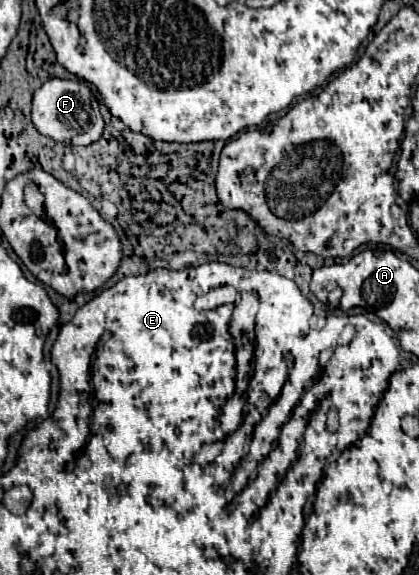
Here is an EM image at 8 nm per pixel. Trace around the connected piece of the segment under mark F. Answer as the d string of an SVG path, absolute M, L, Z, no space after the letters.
M52 78L44 82L34 92L32 122L40 134L72 146L90 146L92 142L100 140L104 132L104 120L98 110L98 100L94 98L92 90L86 86L86 82L78 82L78 80Z

